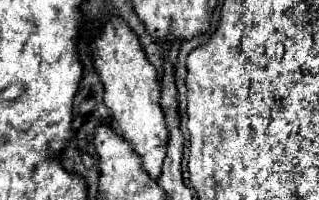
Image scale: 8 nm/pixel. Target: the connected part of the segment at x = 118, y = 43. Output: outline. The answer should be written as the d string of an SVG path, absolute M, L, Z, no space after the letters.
M111 17L99 37L91 43L91 53L95 69L105 85L105 105L113 113L113 125L119 135L135 149L143 161L143 169L151 179L159 179L161 165L165 159L169 131L165 125L165 115L159 105L161 83L157 79L155 67L147 61L139 39L119 17Z

